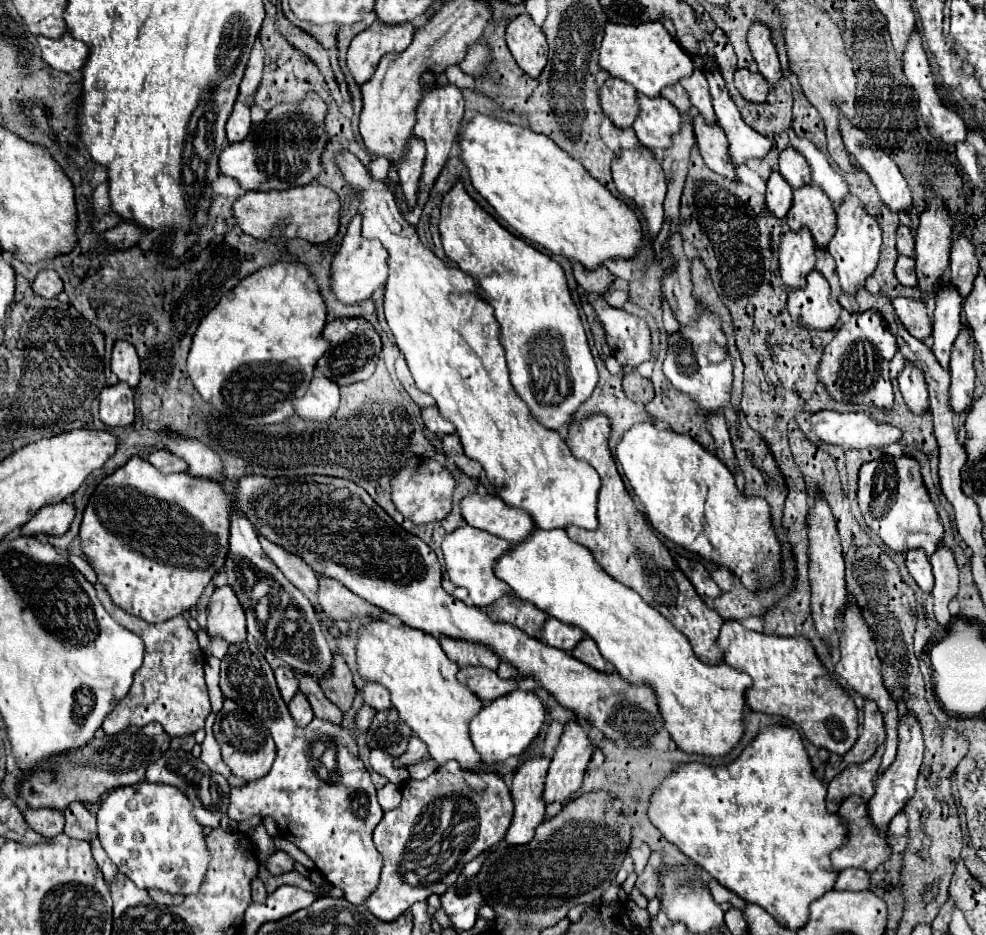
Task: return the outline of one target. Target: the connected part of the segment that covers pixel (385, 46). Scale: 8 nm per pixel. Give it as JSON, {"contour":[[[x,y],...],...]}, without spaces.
{"contour":[[[378,20],[368,26],[364,32],[360,32],[350,48],[348,48],[348,70],[358,86],[362,86],[376,70],[376,64],[382,56],[390,52],[404,52],[414,36],[414,26],[410,22],[406,24],[378,24]]]}

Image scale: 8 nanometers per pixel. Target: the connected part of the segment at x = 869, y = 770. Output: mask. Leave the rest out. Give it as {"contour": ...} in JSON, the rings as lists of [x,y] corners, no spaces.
{"contour":[[[884,746],[876,750],[876,754],[866,760],[864,764],[852,764],[844,772],[840,772],[830,784],[828,784],[828,796],[826,796],[826,808],[830,814],[836,814],[842,800],[848,796],[860,796],[864,802],[868,802],[874,794],[874,776],[880,766],[880,758],[884,754]]]}

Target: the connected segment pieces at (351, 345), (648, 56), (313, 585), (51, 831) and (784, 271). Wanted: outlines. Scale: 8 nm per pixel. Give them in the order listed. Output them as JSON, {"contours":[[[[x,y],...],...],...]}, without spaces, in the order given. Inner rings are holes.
{"contours":[[[[338,318],[324,328],[324,338],[330,342],[330,350],[318,360],[314,374],[328,376],[338,386],[366,380],[374,374],[378,354],[382,348],[378,332],[364,318]]],[[[644,22],[638,26],[606,24],[598,64],[612,78],[620,78],[632,84],[640,94],[648,98],[660,96],[660,90],[676,84],[680,78],[690,76],[694,70],[694,60],[690,54],[668,34],[660,22]]],[[[258,536],[258,540],[260,540],[264,552],[282,570],[282,574],[316,606],[318,604],[316,602],[316,592],[318,592],[318,576],[316,576],[316,572],[304,560],[300,560],[300,556],[294,556],[294,554],[286,552],[278,544],[270,544],[268,538]]],[[[26,808],[24,820],[26,820],[28,828],[32,828],[34,832],[38,832],[46,838],[52,838],[64,830],[64,812],[60,812],[60,810]]],[[[802,228],[798,232],[786,232],[778,246],[780,260],[780,276],[788,290],[804,288],[806,276],[814,270],[814,252],[816,244],[812,242],[812,234]]]]}

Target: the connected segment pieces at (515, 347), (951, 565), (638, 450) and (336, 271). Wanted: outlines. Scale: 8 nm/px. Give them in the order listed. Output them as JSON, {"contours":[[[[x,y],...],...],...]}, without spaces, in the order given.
{"contours":[[[[454,186],[442,200],[440,206],[440,234],[446,256],[458,264],[458,268],[472,274],[478,288],[482,288],[482,298],[494,308],[494,316],[500,322],[500,340],[506,348],[506,360],[510,368],[510,380],[516,394],[528,404],[532,416],[550,430],[560,430],[568,424],[578,410],[578,406],[590,398],[598,384],[598,370],[590,354],[586,332],[578,314],[578,308],[570,296],[566,276],[562,266],[546,256],[544,252],[532,248],[524,240],[512,236],[502,228],[486,210],[482,210],[462,188]]],[[[938,546],[938,550],[930,556],[932,568],[934,568],[934,614],[940,626],[950,624],[950,614],[948,614],[948,602],[956,596],[958,592],[958,568],[954,562],[952,552],[946,546]]],[[[650,422],[634,424],[624,432],[622,440],[616,446],[616,458],[624,468],[624,476],[632,492],[644,506],[644,514],[656,532],[666,536],[668,540],[680,544],[682,548],[700,554],[708,562],[722,564],[732,570],[746,588],[756,590],[758,582],[774,584],[780,576],[780,544],[770,524],[770,506],[762,498],[744,496],[732,472],[724,466],[724,462],[716,460],[706,448],[702,448],[688,434],[676,434],[672,430],[662,430]]],[[[354,216],[352,222],[348,224],[348,232],[342,240],[340,250],[336,252],[332,266],[330,266],[330,286],[334,296],[338,298],[338,302],[352,306],[352,304],[360,304],[364,300],[368,300],[384,282],[388,276],[388,268],[386,268],[386,252],[380,246],[380,242],[376,240],[364,240],[360,234],[360,216]]]]}

